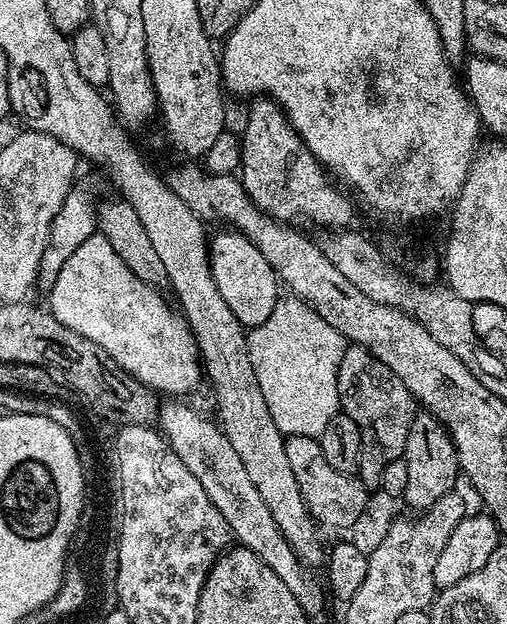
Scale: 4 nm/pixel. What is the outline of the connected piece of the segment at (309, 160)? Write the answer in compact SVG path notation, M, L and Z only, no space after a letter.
M257 96L250 102L253 103L249 106L245 135L241 134L239 138L239 177L254 204L278 222L286 224L297 224L300 218L306 218L319 226L348 227L353 218L352 204L328 182L326 171L307 149L279 103L269 96Z

